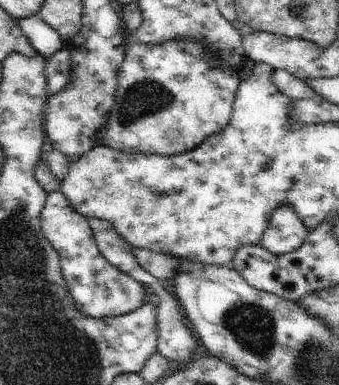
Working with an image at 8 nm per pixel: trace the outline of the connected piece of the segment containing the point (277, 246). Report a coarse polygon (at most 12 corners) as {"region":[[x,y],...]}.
{"region":[[290,204],[273,211],[261,242],[275,256],[300,249],[309,232]]}

